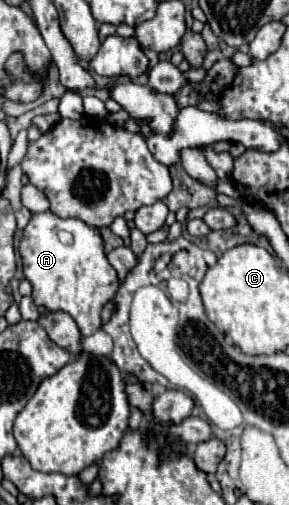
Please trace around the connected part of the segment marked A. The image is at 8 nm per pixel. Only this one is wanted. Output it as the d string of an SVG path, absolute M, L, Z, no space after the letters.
M52 211L34 213L24 229L18 251L24 263L24 277L32 285L32 299L38 307L46 307L52 313L68 313L84 337L100 329L102 307L114 299L120 281L106 259L104 243L96 229L76 219L60 219Z

